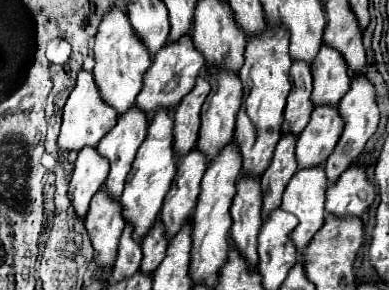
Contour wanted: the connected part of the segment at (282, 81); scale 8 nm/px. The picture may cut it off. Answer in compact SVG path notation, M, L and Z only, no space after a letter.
M265 31L261 37L247 43L245 65L239 71L239 79L243 83L243 99L233 135L233 145L241 153L241 175L259 177L267 169L267 163L271 163L275 145L281 139L285 99L291 91L289 67L291 59L287 51L287 31Z

